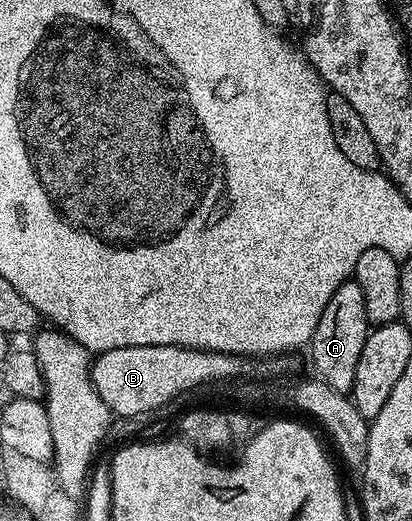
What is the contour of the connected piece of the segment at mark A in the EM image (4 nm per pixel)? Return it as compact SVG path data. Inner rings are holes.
M352 278L333 290L333 298L325 302L325 310L321 310L317 330L313 330L309 351L311 364L315 367L314 375L335 391L350 393L353 378L357 378L357 361L361 358L361 350L365 350L368 331L365 296L361 294L359 283Z

